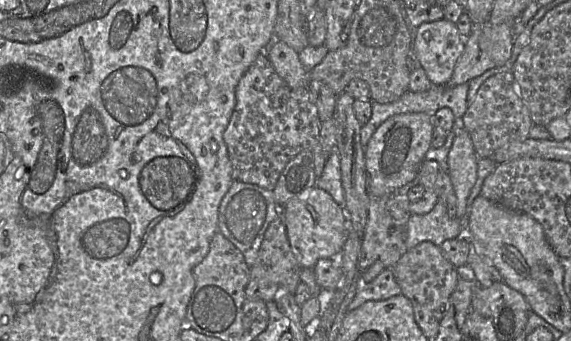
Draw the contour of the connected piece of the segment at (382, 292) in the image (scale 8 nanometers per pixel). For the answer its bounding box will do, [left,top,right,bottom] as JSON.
[348,269,402,312]

